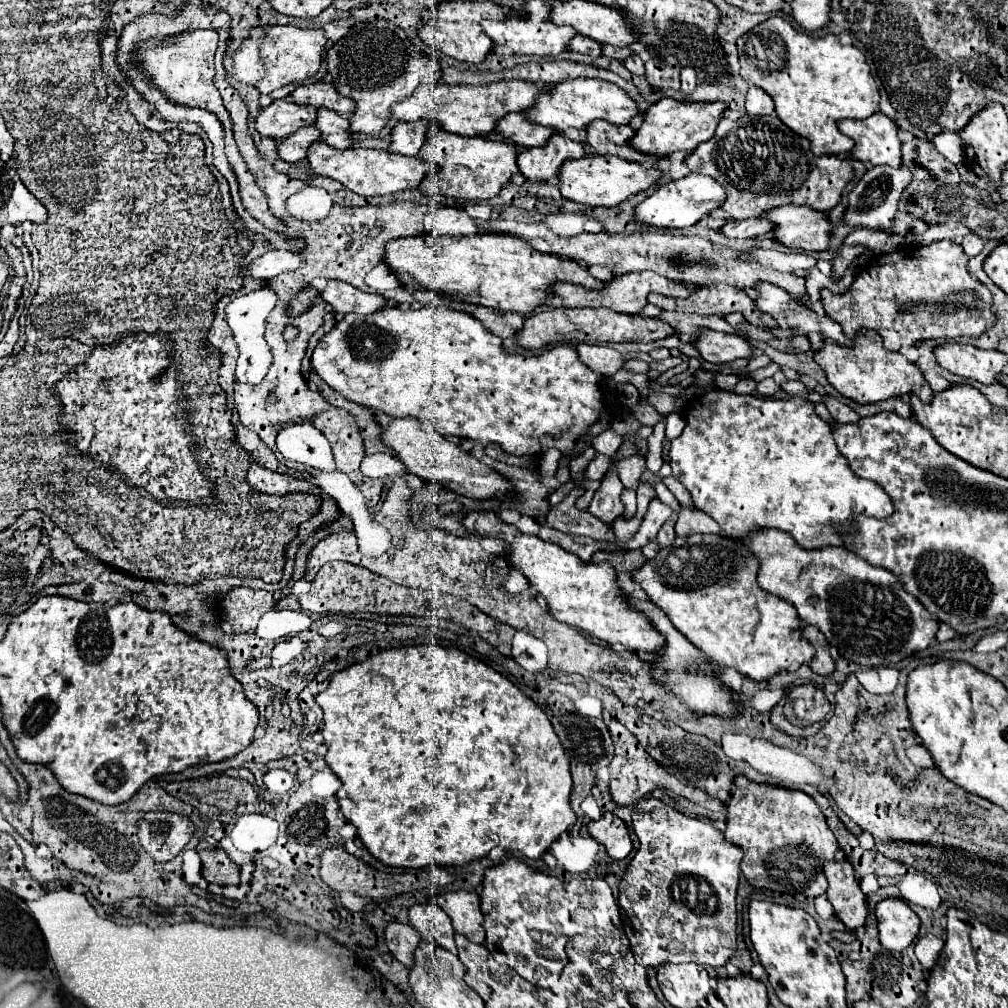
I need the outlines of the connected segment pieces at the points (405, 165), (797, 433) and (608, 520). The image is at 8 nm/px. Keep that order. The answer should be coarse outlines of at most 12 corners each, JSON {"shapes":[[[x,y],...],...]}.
{"shapes":[[[308,149],[314,173],[362,197],[416,189],[432,163],[390,151]],[[716,391],[672,475],[730,539],[844,547],[890,495],[806,397]],[[608,469],[588,511],[612,525],[624,517],[622,481]]]}

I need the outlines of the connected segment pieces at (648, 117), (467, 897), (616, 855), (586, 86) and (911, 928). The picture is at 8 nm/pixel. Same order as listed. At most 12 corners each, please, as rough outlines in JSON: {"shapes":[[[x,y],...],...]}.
{"shapes":[[[664,97],[630,145],[668,157],[714,137],[726,103]],[[476,891],[436,897],[458,933],[484,943],[484,915]],[[614,813],[588,831],[612,859],[632,851],[628,827]],[[600,79],[558,83],[526,111],[566,131],[596,119],[628,125],[640,111],[624,89]],[[900,897],[876,905],[880,943],[904,951],[920,917]]]}

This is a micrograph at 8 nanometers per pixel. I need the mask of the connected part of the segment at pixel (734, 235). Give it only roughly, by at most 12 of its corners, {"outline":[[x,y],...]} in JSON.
{"outline":[[768,219],[728,221],[722,233],[730,239],[766,235],[776,225]]}

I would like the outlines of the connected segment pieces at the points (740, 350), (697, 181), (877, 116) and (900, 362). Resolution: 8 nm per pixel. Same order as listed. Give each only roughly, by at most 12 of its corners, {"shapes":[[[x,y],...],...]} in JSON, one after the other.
{"shapes":[[[708,331],[694,343],[708,363],[750,359],[738,335]],[[690,173],[636,207],[654,227],[690,227],[722,207],[726,191]],[[876,111],[838,121],[866,167],[898,167],[898,127]],[[876,331],[814,359],[860,405],[918,393],[922,371]]]}

